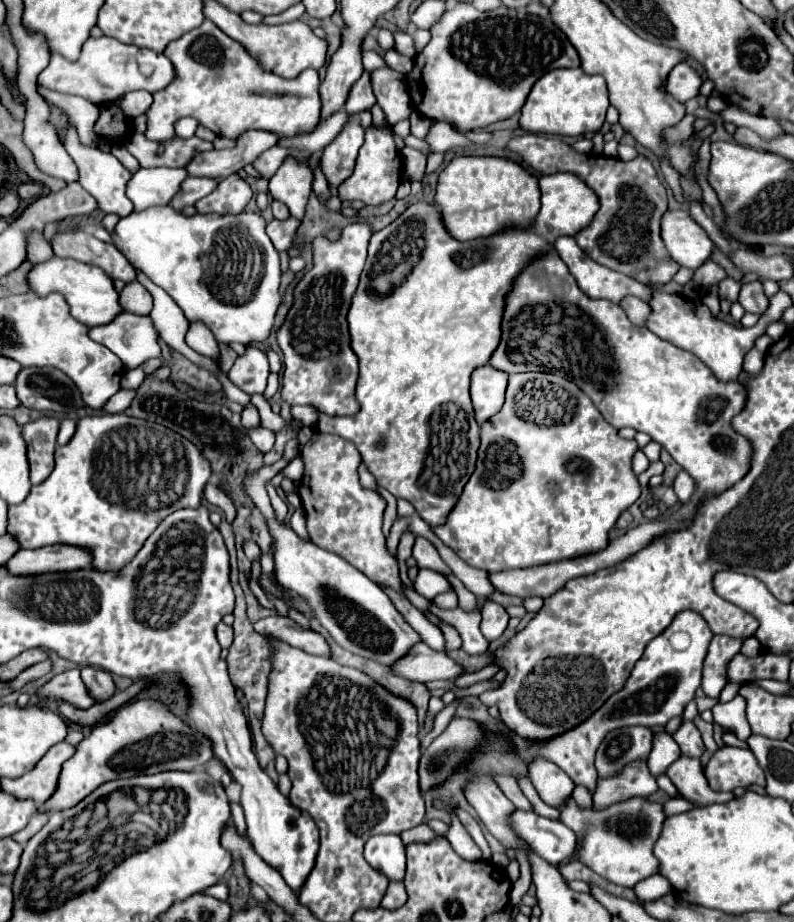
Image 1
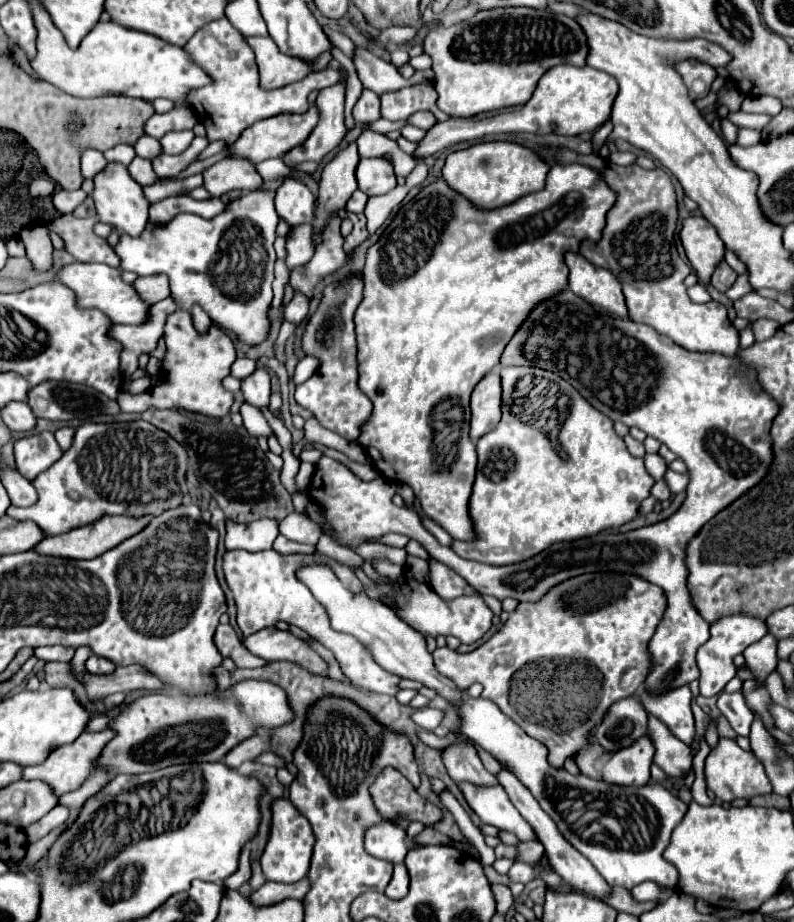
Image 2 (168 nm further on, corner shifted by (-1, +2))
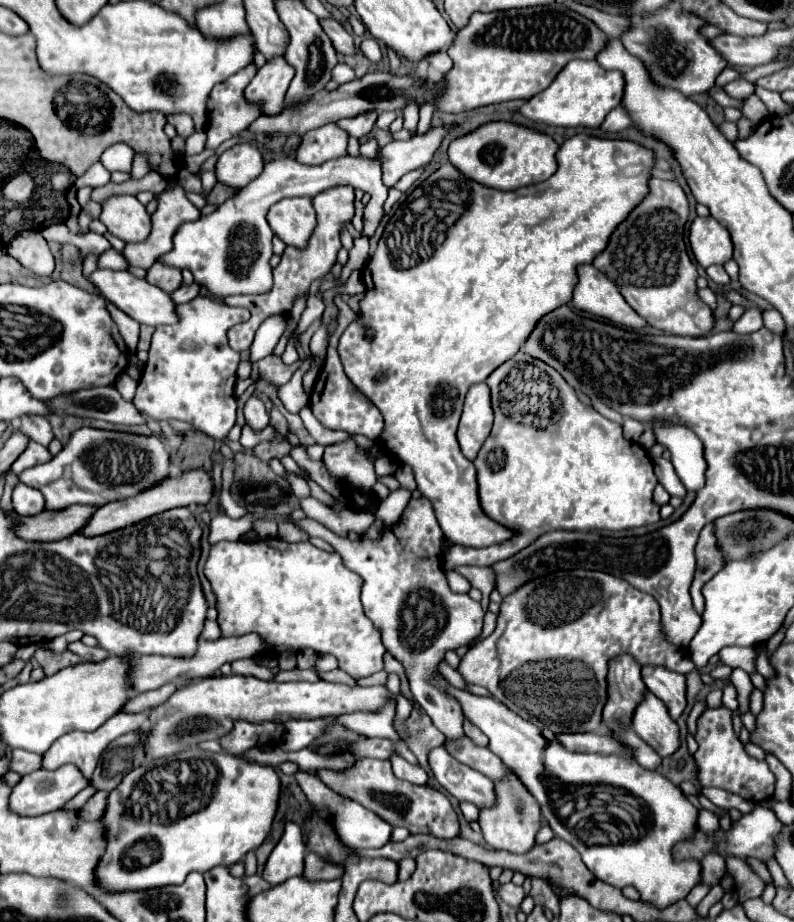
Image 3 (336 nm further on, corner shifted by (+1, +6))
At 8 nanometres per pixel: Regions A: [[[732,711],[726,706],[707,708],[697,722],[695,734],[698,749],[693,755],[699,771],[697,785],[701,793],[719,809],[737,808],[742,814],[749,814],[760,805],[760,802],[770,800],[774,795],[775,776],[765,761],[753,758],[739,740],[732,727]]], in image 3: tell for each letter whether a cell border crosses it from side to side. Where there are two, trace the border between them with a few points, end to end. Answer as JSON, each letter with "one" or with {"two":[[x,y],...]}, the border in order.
{"A":{"two":[[701,788],[707,786],[722,787],[749,799],[754,805]]}}

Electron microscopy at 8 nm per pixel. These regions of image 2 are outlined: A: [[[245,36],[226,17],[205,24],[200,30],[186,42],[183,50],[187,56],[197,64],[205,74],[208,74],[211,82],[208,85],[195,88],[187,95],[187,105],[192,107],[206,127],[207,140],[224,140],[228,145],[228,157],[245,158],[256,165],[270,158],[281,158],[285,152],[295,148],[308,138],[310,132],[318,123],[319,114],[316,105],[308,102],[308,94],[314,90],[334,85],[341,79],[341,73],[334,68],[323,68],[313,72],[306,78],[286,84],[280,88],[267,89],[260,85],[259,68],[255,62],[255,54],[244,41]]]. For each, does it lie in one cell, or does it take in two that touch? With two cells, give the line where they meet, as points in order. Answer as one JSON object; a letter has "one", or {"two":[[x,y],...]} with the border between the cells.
{"A":{"two":[[311,104],[302,113],[280,113],[259,119],[248,126],[228,145]]}}

